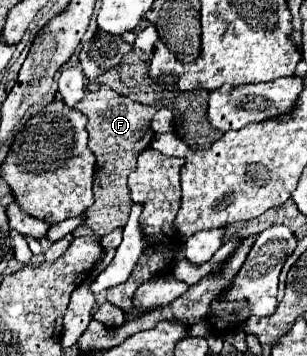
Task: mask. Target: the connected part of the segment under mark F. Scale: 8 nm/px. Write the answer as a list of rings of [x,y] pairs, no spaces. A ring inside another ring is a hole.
[[[100,87],[94,93],[86,93],[78,103],[78,111],[88,117],[88,135],[90,135],[90,149],[96,155],[96,183],[94,183],[94,205],[86,211],[86,223],[98,235],[108,235],[118,227],[124,227],[130,215],[130,191],[126,185],[128,175],[136,167],[136,157],[150,147],[154,139],[154,131],[150,121],[156,113],[156,107],[136,103],[120,93]]]

